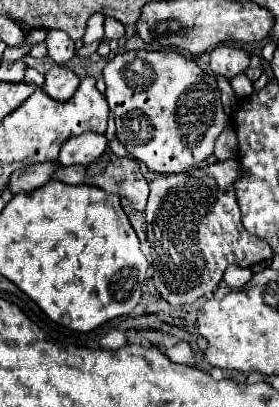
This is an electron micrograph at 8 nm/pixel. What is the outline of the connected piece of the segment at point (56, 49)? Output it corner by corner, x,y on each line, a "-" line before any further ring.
47,30
45,44
47,44
47,56
57,64
65,64
75,54
75,44
63,30

